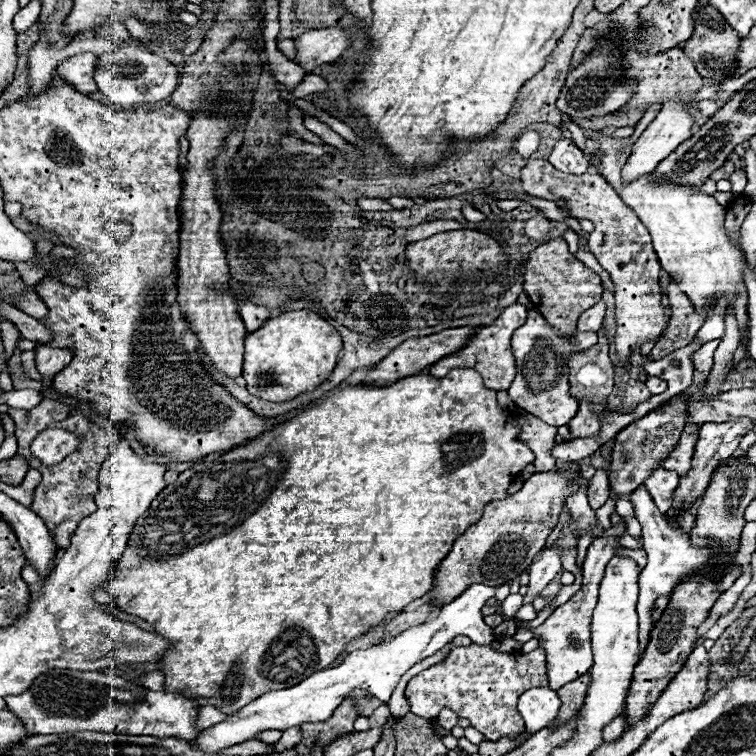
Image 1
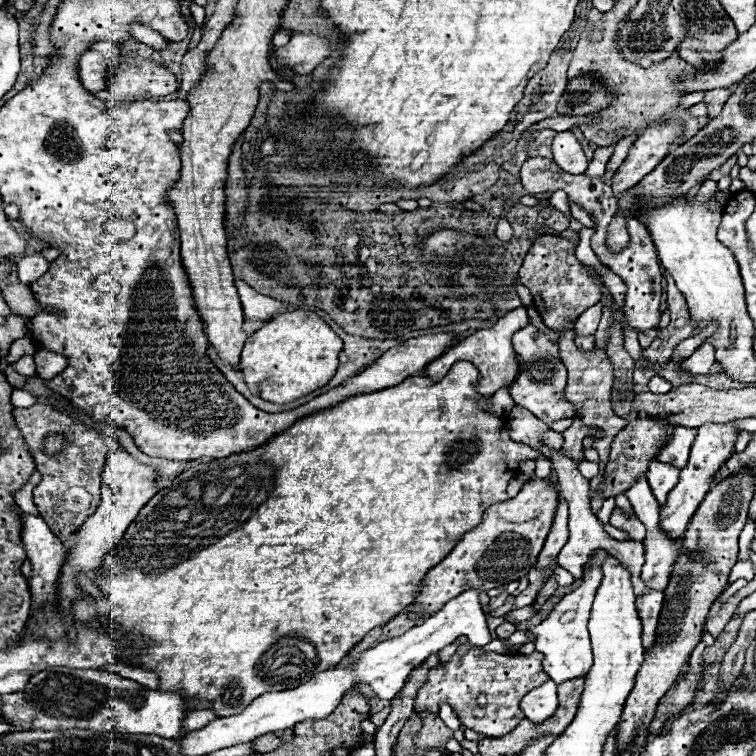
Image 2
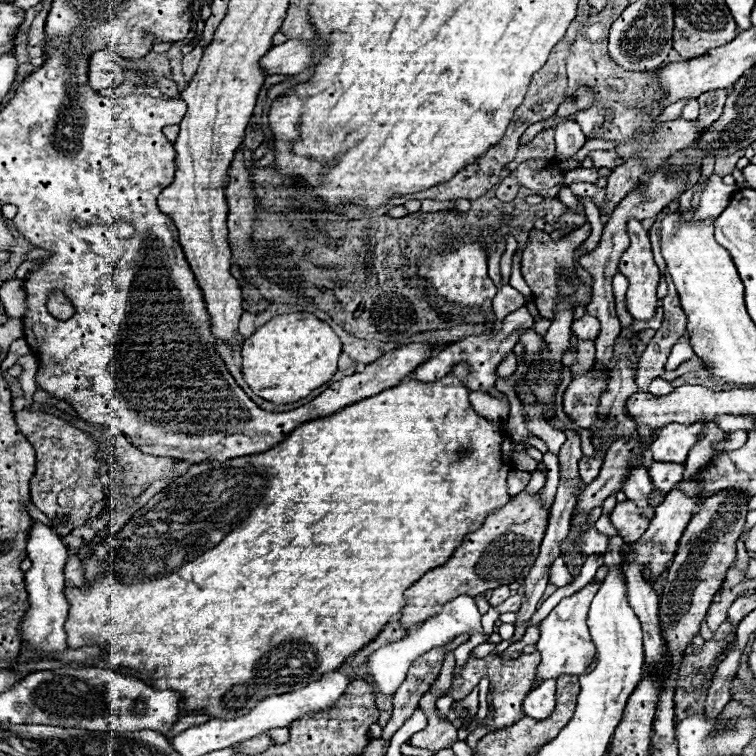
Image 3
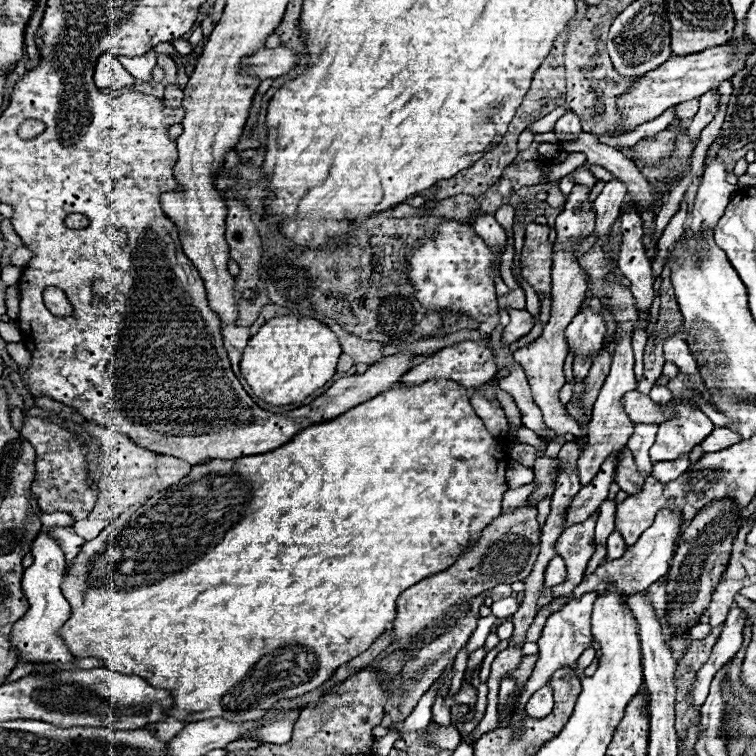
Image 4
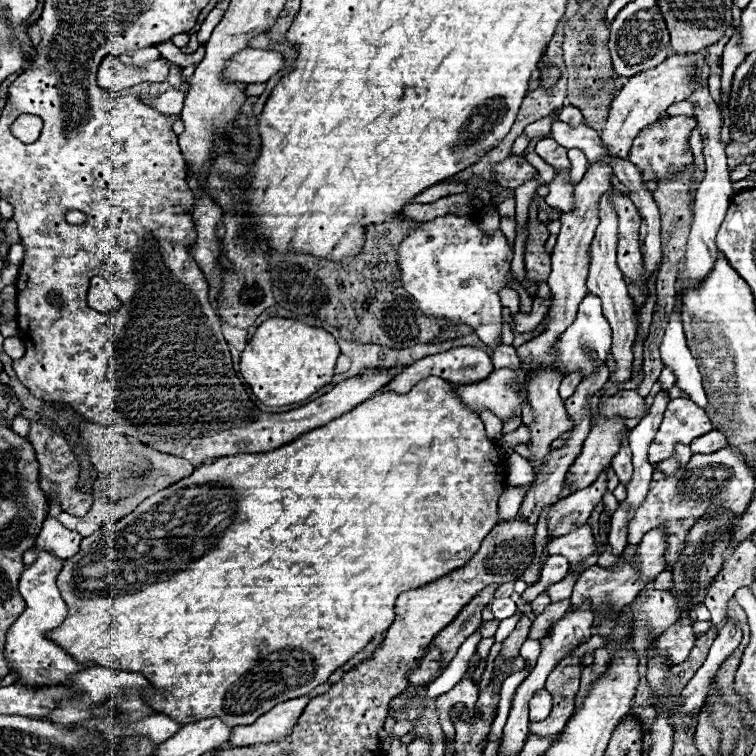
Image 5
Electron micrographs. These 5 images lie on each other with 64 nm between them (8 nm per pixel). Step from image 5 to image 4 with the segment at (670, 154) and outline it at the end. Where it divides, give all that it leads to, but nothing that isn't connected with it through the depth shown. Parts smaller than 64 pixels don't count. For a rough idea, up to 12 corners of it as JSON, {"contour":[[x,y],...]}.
{"contour":[[662,130],[634,146],[634,164],[646,166],[668,158],[674,130]]}

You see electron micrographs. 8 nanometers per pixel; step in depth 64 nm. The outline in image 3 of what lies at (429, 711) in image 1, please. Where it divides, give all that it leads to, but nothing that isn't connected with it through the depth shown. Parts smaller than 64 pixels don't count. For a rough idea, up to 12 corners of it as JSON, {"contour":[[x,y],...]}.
{"contour":[[540,654],[474,658],[458,670],[460,702],[486,676],[492,714],[476,726],[508,728],[524,716]]}

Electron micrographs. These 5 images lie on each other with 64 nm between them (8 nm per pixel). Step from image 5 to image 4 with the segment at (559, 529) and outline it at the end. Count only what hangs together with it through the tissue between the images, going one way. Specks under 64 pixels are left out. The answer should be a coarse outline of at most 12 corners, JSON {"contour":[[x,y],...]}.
{"contour":[[620,452],[604,460],[566,512],[566,526],[584,522],[608,498]]}

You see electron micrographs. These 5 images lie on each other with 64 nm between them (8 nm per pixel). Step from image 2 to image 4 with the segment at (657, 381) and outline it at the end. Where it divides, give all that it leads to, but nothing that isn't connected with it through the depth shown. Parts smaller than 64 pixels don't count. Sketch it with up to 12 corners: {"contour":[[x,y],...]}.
{"contour":[[652,386],[650,398],[664,404],[672,398],[668,386]]}

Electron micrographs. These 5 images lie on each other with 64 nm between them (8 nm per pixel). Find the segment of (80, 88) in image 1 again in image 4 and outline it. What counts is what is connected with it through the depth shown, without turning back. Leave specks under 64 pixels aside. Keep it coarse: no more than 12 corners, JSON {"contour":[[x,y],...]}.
{"contour":[[106,52],[94,70],[96,88],[134,84],[118,56]]}

